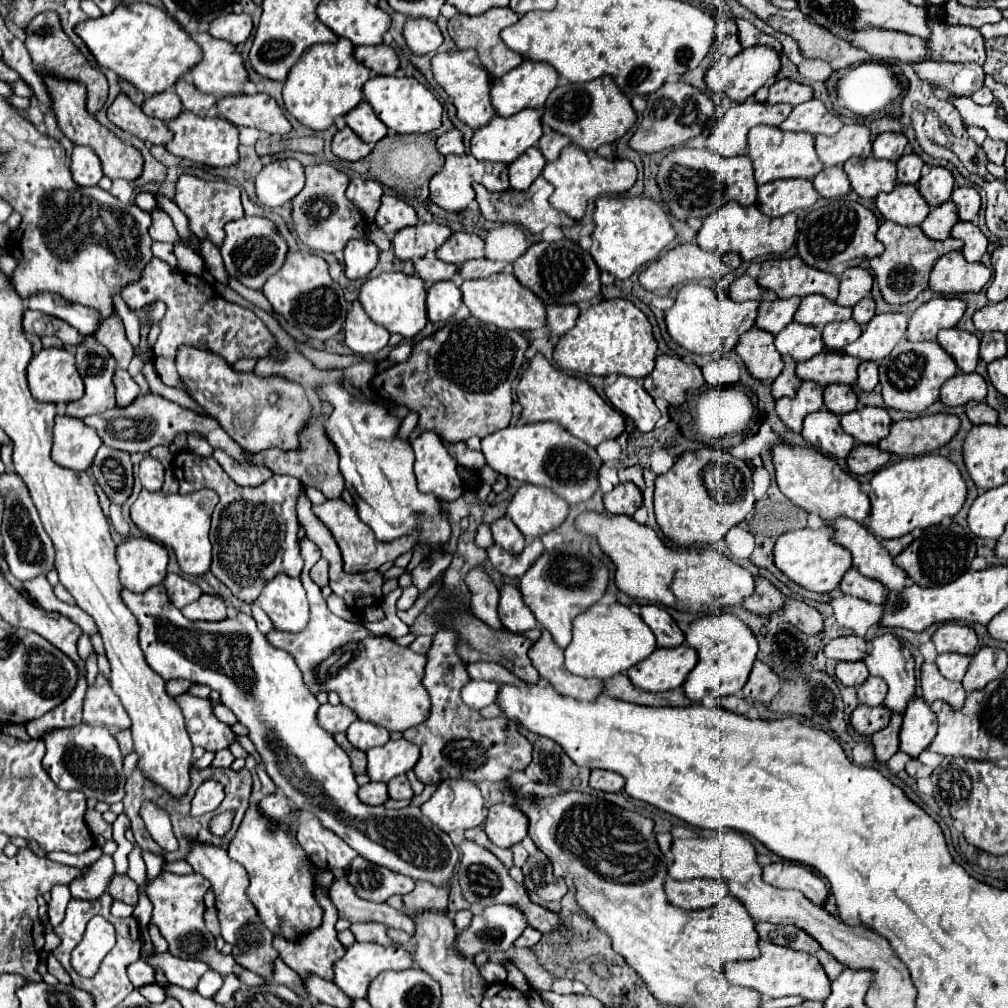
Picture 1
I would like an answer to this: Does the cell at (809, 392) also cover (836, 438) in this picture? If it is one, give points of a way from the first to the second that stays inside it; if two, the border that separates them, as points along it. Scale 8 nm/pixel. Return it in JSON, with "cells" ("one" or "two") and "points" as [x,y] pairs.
{"cells":"two","points":[[800,434],[802,432],[802,423],[805,419],[805,416],[808,416],[811,412],[817,412],[817,410],[821,410],[821,408],[824,407]]}

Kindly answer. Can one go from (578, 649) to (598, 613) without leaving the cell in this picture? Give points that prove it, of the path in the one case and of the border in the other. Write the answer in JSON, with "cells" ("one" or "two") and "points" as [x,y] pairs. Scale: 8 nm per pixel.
{"cells":"one","points":[[582,641]]}

